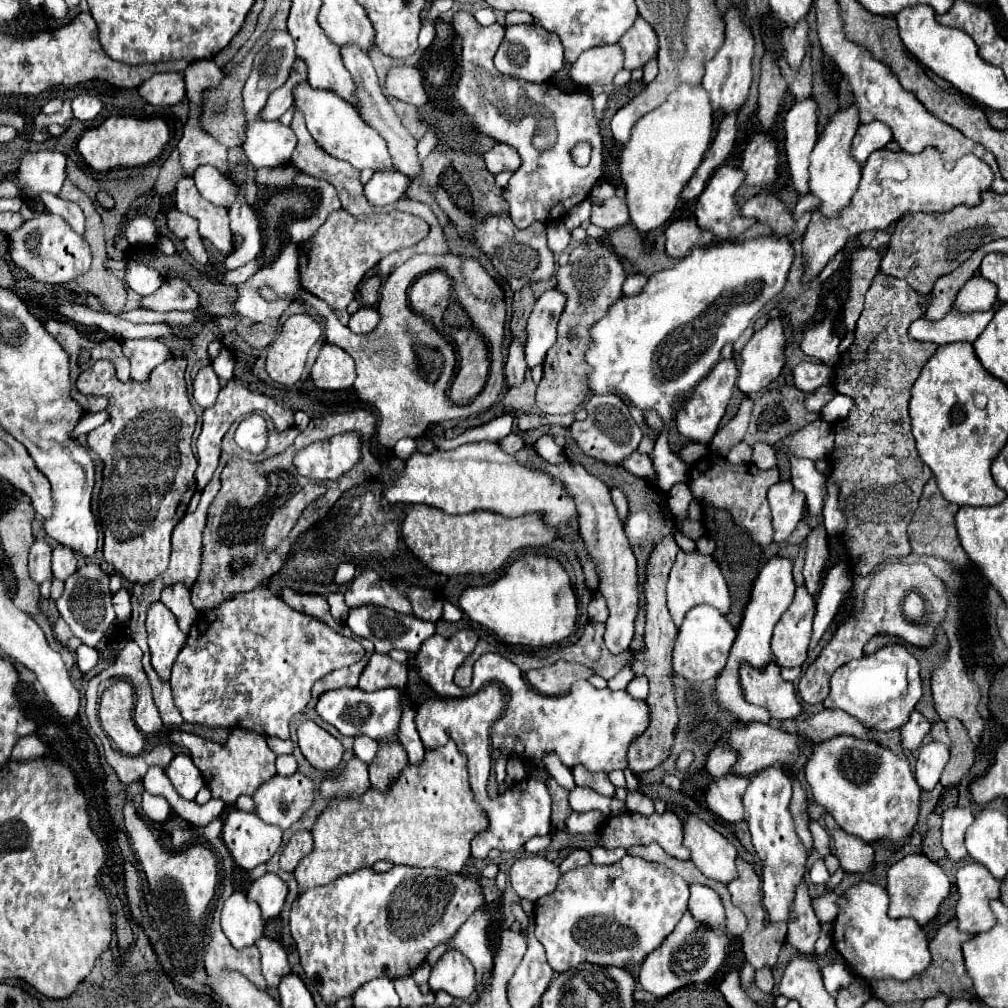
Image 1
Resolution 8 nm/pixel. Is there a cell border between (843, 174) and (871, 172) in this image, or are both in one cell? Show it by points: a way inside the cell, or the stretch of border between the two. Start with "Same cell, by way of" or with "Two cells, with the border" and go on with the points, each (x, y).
Two cells, with the border (809, 194), (813, 195), (813, 198), (817, 198), (817, 212), (821, 215), (821, 218), (836, 218), (851, 203), (861, 179), (861, 166)

